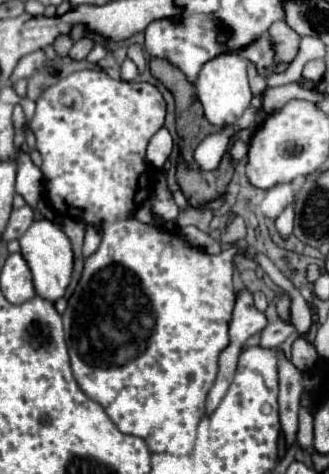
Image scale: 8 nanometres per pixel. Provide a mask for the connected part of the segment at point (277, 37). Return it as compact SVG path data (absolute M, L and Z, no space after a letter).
M275 21L269 27L269 39L273 43L275 51L275 63L291 63L299 51L299 41L301 37L291 31L283 21Z

